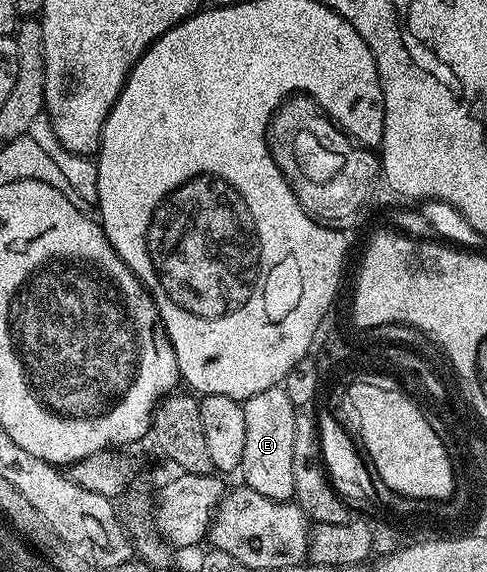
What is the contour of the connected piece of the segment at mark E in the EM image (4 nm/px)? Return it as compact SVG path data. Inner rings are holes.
M282 386L261 390L261 394L253 394L242 401L245 410L245 454L241 476L244 476L246 487L257 490L257 494L265 494L270 500L290 501L295 495L293 490L293 434L297 410L293 402L289 402L289 394L285 394Z

